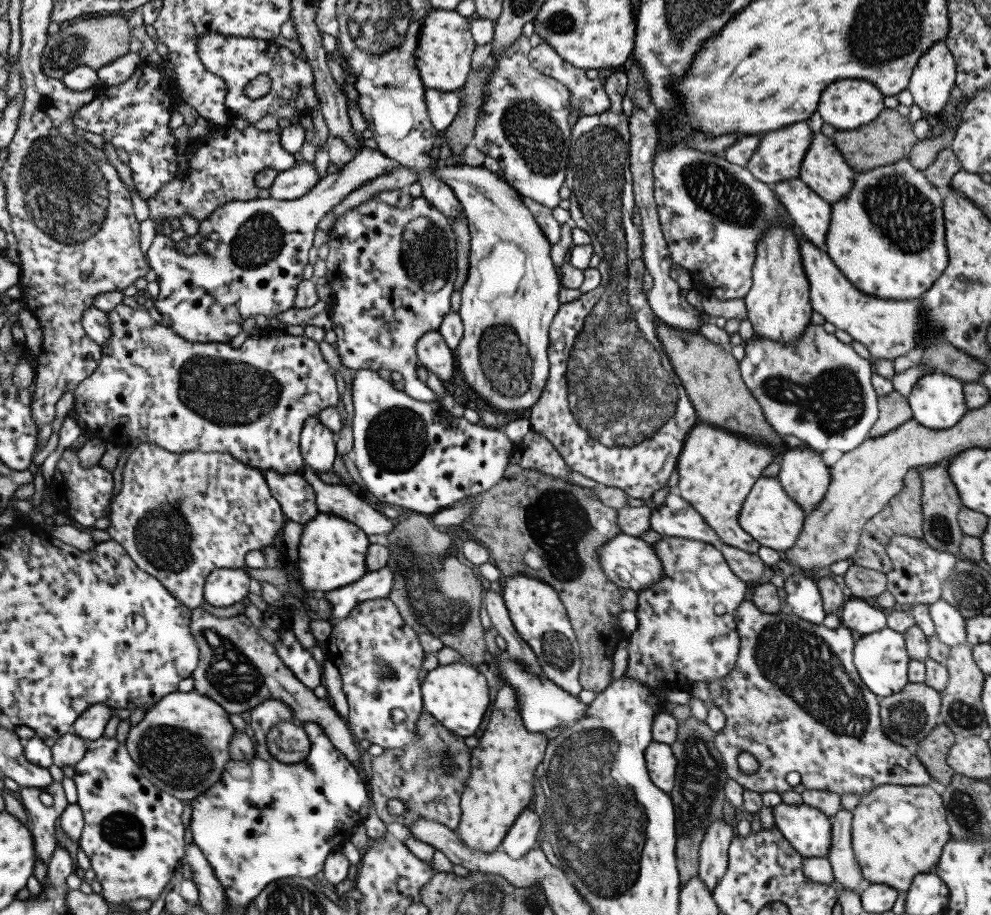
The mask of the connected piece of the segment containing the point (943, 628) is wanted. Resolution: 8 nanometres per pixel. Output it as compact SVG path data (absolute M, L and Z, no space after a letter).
M939 598L928 604L928 613L934 626L934 635L943 644L952 647L967 644L964 631L964 618L945 600Z

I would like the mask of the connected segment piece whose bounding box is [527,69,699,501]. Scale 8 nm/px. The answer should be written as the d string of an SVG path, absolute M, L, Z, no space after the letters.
M615 70L607 78L604 79L604 91L608 96L610 105L605 112L593 116L577 117L576 122L570 128L570 142L571 149L566 164L564 186L571 191L569 196L569 218L573 222L574 227L581 228L590 239L590 245L597 257L599 257L599 265L596 270L599 272L599 284L593 289L579 294L577 300L573 303L560 304L558 311L552 318L549 326L549 342L547 343L547 358L548 358L548 377L544 384L543 390L536 398L536 401L529 408L529 417L531 430L538 432L544 436L559 453L559 456L565 461L565 465L573 472L577 472L595 480L599 486L613 487L623 490L627 496L631 498L639 498L641 500L651 499L651 494L663 488L671 476L671 472L676 470L676 460L683 448L683 441L689 429L696 425L699 419L694 413L691 401L687 398L683 386L679 382L677 375L673 372L673 367L670 365L669 359L664 355L661 343L655 335L655 326L657 322L655 316L647 304L646 292L641 291L641 276L645 274L645 266L642 258L642 239L639 228L636 228L631 222L633 215L634 197L632 193L632 176L629 170L628 163L628 119L621 111L621 98L626 94L626 73L623 70Z

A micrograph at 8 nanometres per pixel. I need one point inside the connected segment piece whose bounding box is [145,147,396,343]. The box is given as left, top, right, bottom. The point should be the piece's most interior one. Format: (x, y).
(247, 259)

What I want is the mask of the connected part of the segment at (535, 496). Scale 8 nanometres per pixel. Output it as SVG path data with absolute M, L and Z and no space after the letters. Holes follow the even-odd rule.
M514 460L509 462L503 472L503 477L497 481L497 484L453 506L459 504L472 504L470 513L458 524L459 528L464 529L471 538L475 538L477 542L484 545L491 562L500 572L502 580L509 578L511 574L524 574L548 584L558 594L576 641L579 643L580 652L587 652L587 654L581 654L581 664L585 664L591 672L577 674L580 688L596 694L605 690L610 684L609 671L611 671L612 653L616 643L623 637L622 632L616 626L618 614L623 610L619 603L620 588L605 576L599 566L598 550L609 542L610 538L620 533L616 510L604 505L592 488L545 476L535 470L520 468ZM527 550L533 550L541 558L543 564L541 568L535 570L525 564L523 554Z

